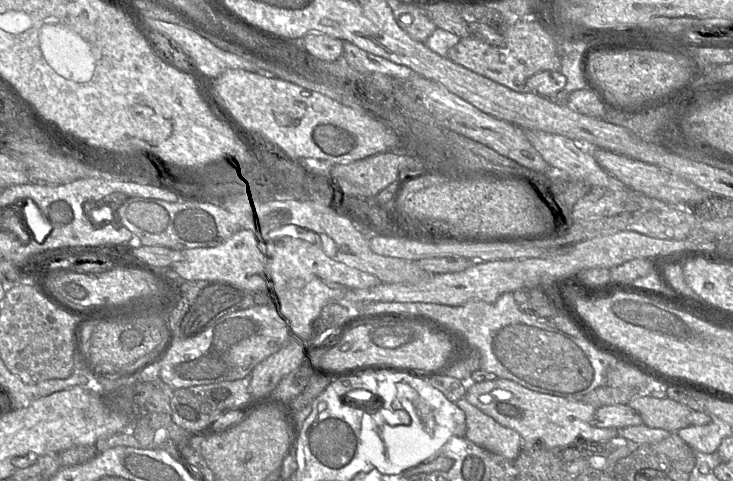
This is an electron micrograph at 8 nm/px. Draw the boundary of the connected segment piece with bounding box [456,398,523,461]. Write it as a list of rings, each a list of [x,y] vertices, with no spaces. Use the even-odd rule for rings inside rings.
[[[466,398],[456,402],[466,417],[465,437],[474,444],[514,461],[523,449],[518,432],[496,422],[493,418],[471,405]]]

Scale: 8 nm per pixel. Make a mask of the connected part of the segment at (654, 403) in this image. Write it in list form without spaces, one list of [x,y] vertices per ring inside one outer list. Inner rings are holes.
[[[635,396],[628,406],[640,415],[642,424],[649,428],[676,433],[690,425],[689,414],[692,410],[668,398]]]

